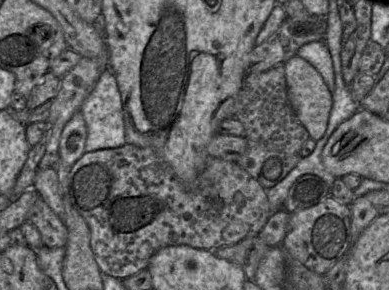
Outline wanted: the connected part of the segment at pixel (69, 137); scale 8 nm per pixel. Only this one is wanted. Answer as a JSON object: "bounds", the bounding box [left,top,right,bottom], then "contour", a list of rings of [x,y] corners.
{"bounds":[59,110,88,167],"contour":[[[81,110],[65,125],[59,144],[59,159],[70,167],[85,153],[88,129]]]}

